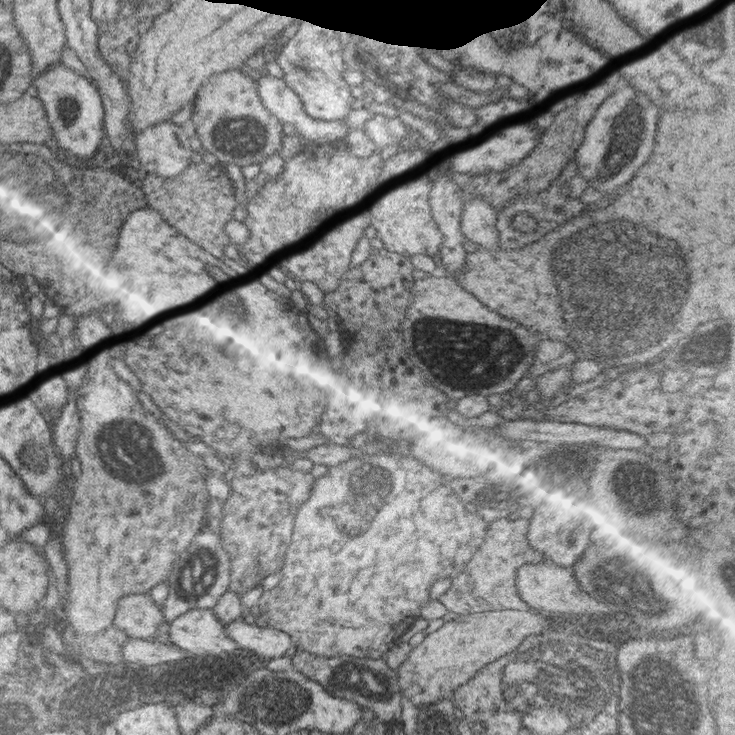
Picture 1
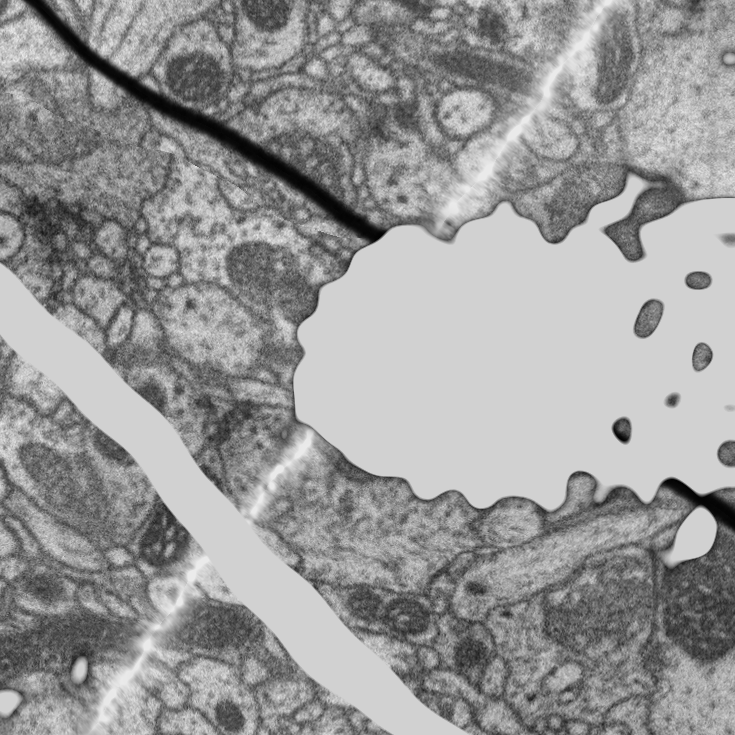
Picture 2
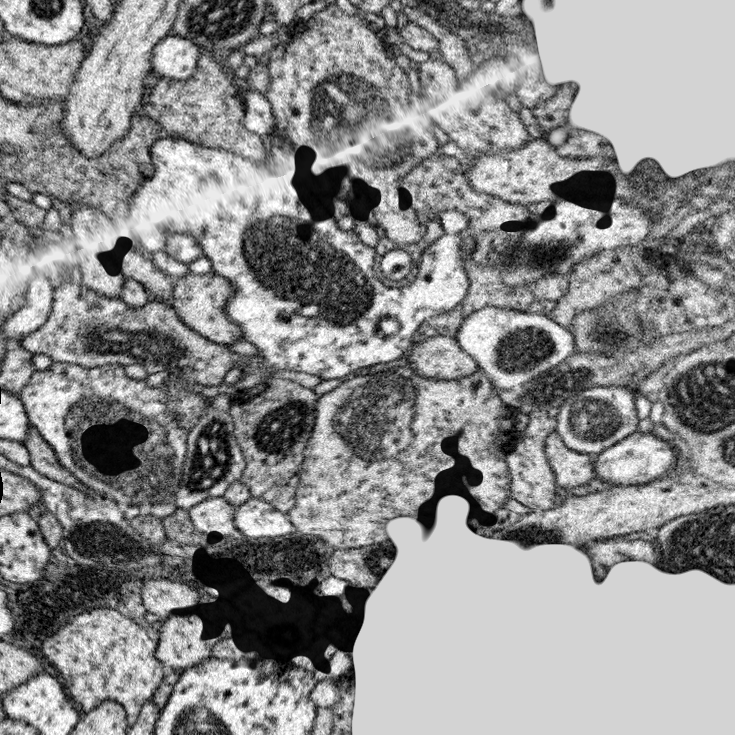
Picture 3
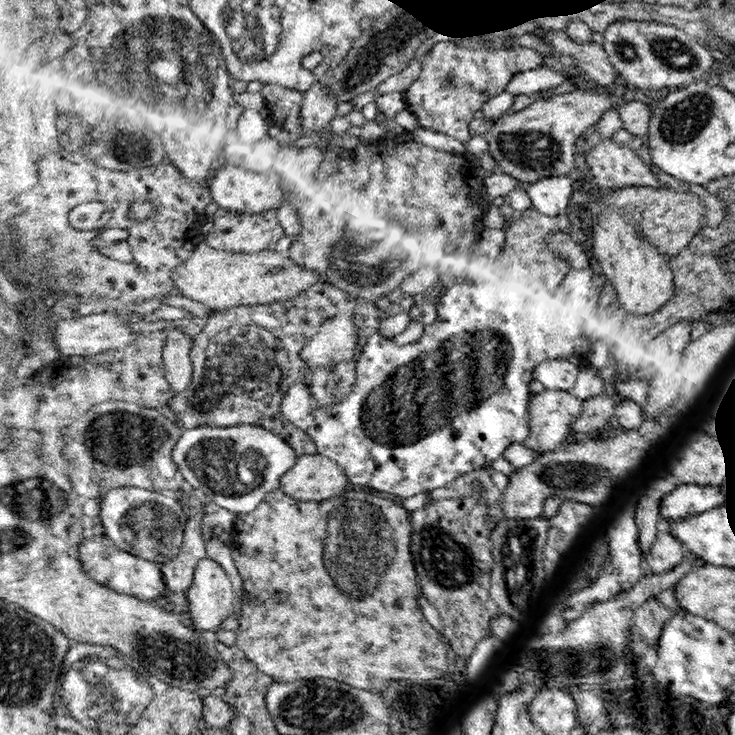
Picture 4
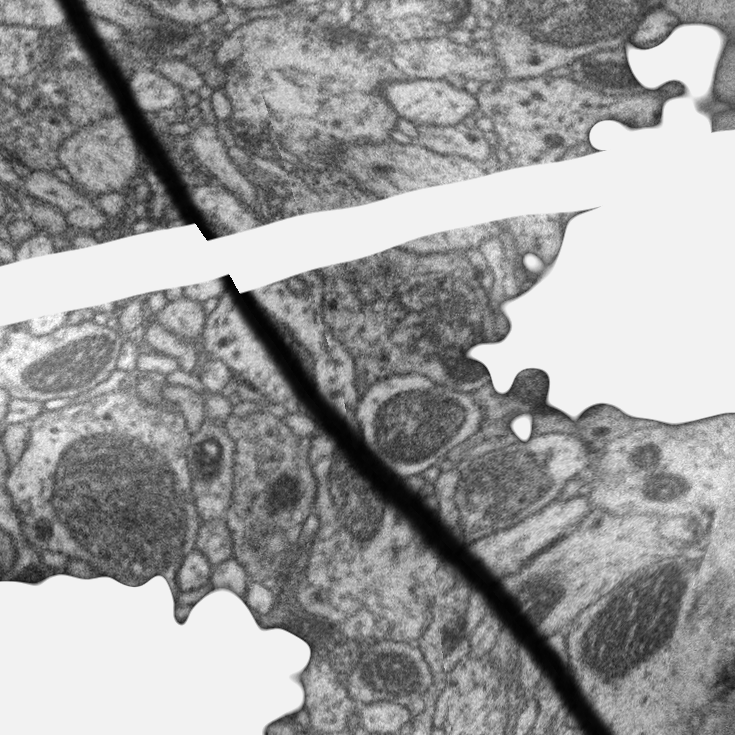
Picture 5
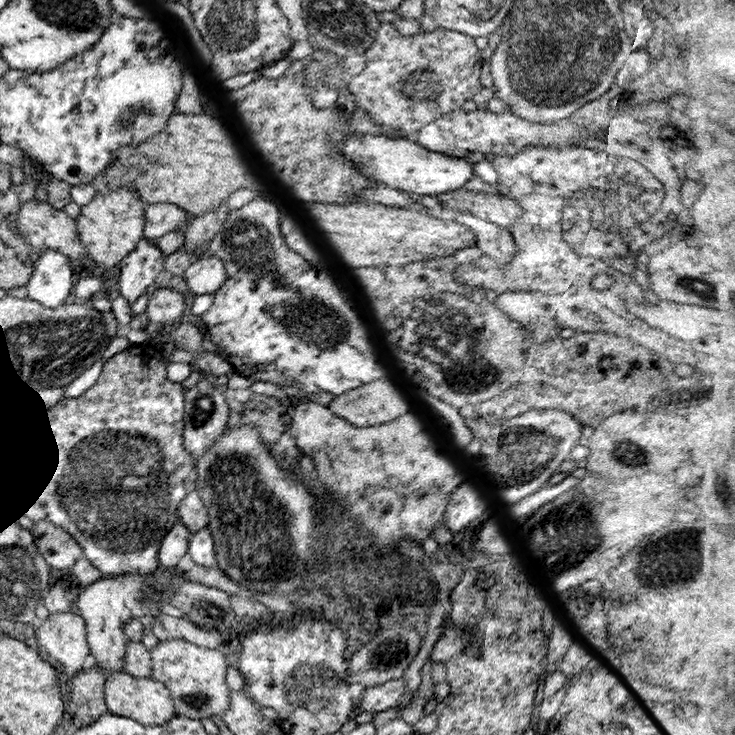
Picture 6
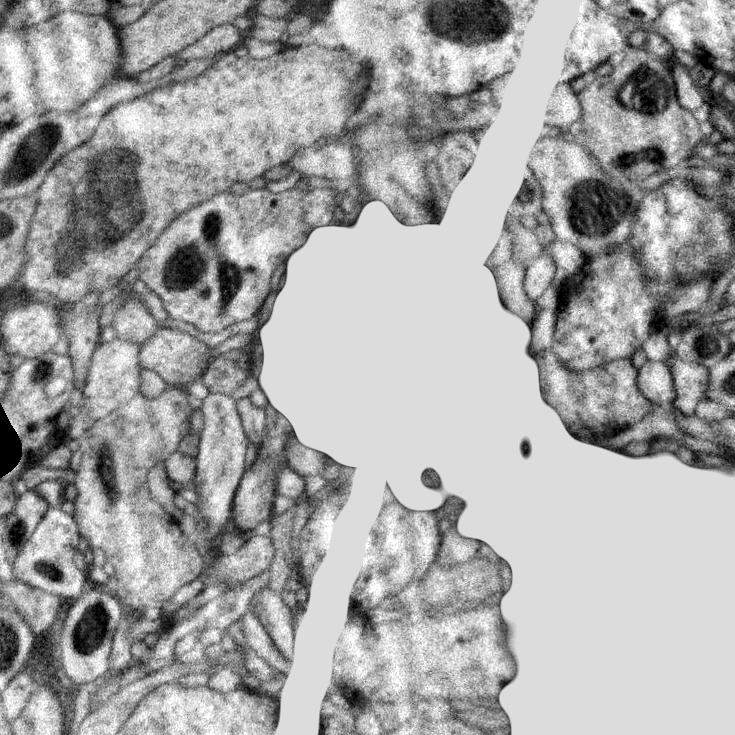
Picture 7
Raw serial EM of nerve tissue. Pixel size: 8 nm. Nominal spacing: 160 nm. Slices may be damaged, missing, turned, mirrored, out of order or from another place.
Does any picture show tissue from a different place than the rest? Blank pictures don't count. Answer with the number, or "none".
7

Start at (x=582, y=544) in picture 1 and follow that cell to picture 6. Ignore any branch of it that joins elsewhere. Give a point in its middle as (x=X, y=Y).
(x=517, y=456)

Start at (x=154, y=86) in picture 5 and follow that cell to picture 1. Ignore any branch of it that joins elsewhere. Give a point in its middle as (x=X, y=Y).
(x=162, y=150)

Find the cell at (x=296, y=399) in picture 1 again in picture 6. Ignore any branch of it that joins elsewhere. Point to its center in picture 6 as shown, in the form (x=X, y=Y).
(x=162, y=305)

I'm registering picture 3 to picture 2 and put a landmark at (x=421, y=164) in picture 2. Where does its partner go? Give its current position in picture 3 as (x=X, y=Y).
(x=473, y=113)

